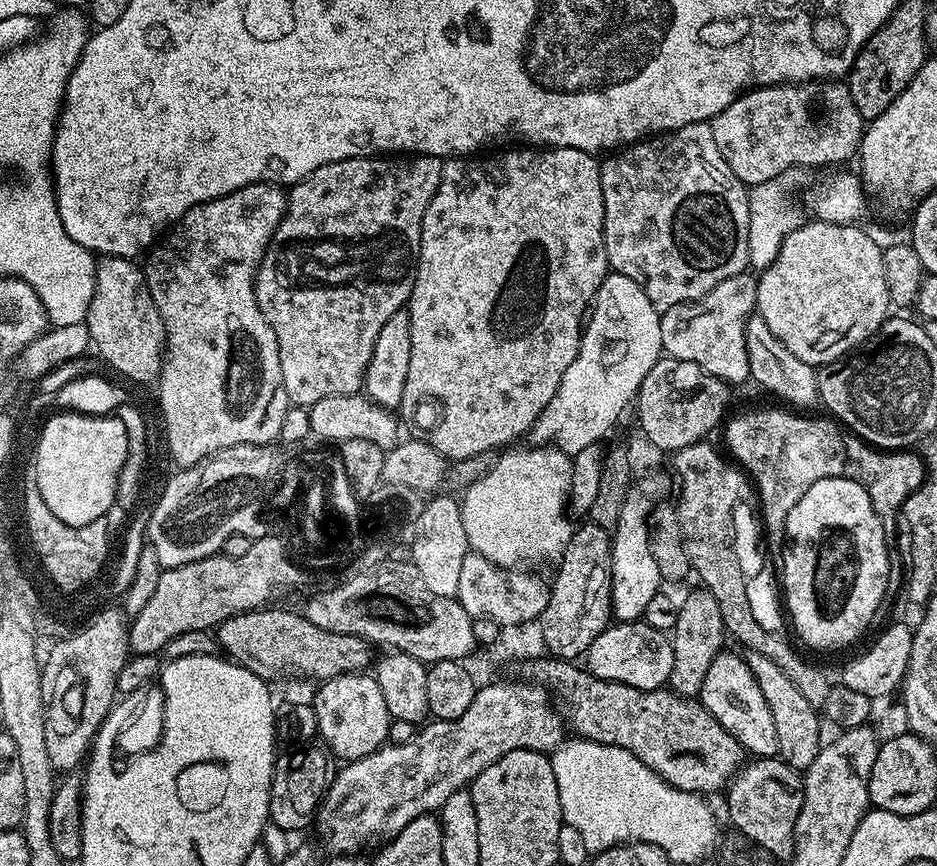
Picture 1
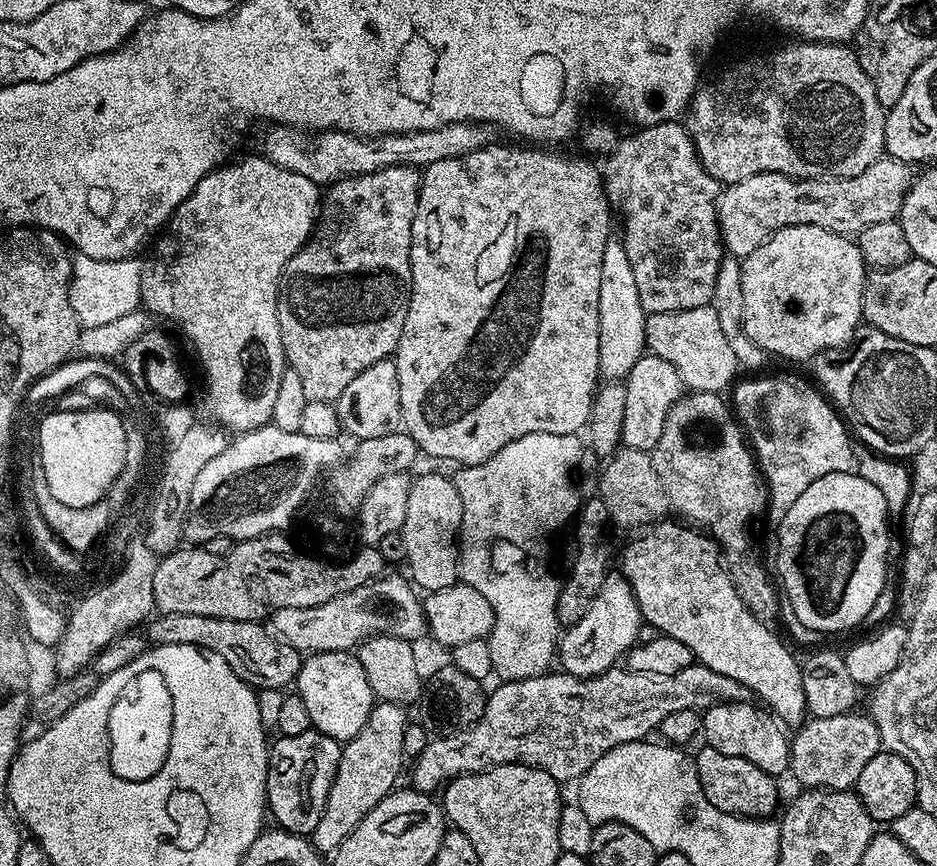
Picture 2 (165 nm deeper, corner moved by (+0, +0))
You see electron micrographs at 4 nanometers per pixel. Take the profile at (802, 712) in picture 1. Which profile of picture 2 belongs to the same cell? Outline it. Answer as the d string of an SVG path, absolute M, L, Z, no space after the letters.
M672 518L657 522L641 531L637 535L641 536L624 552L622 572L632 583L643 623L653 624L657 633L678 638L678 642L686 642L686 646L690 646L693 657L699 663L705 664L712 672L722 674L726 678L734 678L737 686L741 689L749 688L757 696L753 697L771 712L781 725L792 730L799 729L809 715L806 690L802 690L804 673L801 661L796 661L791 650L768 629L771 627L745 606L729 569L725 566L723 568L716 557L717 549L699 531L691 532L687 528L689 525L684 524L675 524Z

